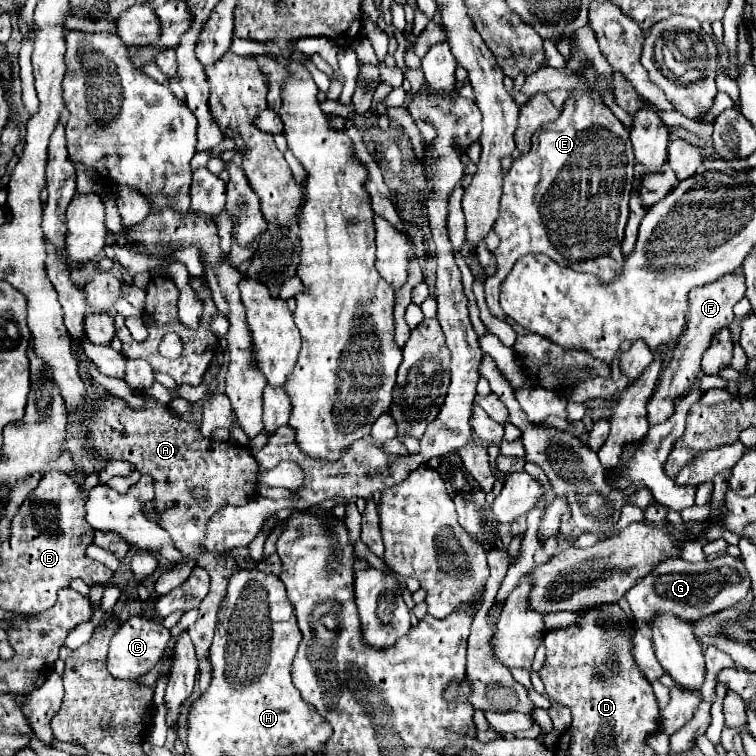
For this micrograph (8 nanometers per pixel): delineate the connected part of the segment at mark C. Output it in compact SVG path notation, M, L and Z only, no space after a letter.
M142 615L136 617L128 617L116 631L116 635L110 641L110 653L108 653L108 671L112 677L116 679L124 679L124 681L134 681L140 675L148 673L148 669L152 669L158 659L164 653L164 647L170 639L170 631L158 623L158 621L148 621Z

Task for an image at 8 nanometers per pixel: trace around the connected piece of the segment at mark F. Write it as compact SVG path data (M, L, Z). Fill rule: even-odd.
M732 273L732 275L724 275L724 279L718 279L714 283L708 283L704 287L698 287L696 291L690 291L688 297L688 323L686 329L682 331L676 347L674 347L674 355L668 363L668 367L662 371L660 377L660 385L654 391L654 395L648 401L648 423L650 425L658 425L664 423L676 409L676 399L688 395L688 391L692 389L692 385L696 383L696 377L700 373L700 359L704 355L704 351L710 347L712 337L724 329L730 327L730 323L734 321L734 313L732 307L734 303L738 303L746 293L746 285L744 285L744 275L742 273Z

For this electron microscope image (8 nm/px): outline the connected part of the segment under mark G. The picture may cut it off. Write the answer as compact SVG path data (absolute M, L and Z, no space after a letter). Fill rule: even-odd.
M718 555L712 561L704 563L688 563L684 559L668 559L656 567L648 575L648 579L640 579L632 591L628 591L626 599L632 609L632 617L640 623L652 623L652 615L656 611L672 611L682 619L700 621L706 615L724 611L740 601L750 591L750 575L740 559L732 559L730 555Z

